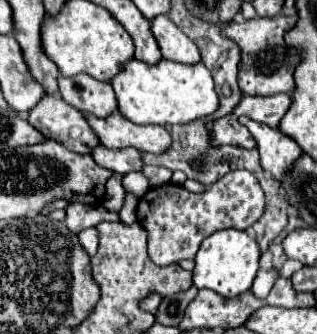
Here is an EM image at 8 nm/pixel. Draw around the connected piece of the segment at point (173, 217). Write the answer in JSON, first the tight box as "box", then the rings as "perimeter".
{"box":[136,170,266,266],"perimeter":[[[234,170],[224,174],[212,186],[208,186],[206,192],[202,194],[188,192],[184,186],[172,182],[154,186],[138,200],[136,216],[144,230],[148,232],[150,260],[154,260],[158,266],[168,266],[184,258],[194,260],[200,242],[218,230],[224,228],[246,230],[248,226],[258,222],[264,210],[266,200],[254,174],[246,170]]]}

